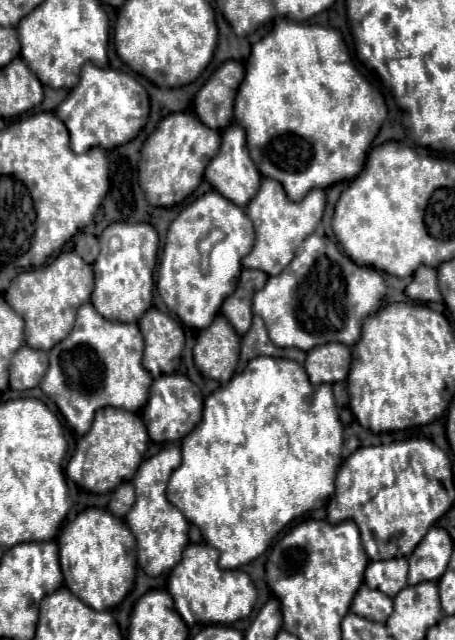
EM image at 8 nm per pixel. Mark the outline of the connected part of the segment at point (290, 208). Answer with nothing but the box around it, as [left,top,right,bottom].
[242,179,326,275]

